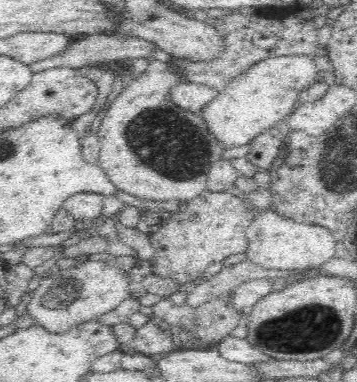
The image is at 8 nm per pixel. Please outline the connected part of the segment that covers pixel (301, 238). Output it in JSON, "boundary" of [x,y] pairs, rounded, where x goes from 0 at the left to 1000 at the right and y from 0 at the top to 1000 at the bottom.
{"boundary":[[[737,550],[689,599],[692,678],[742,704],[863,707],[938,673],[936,615],[896,589],[857,586],[787,568],[770,550]]]}

